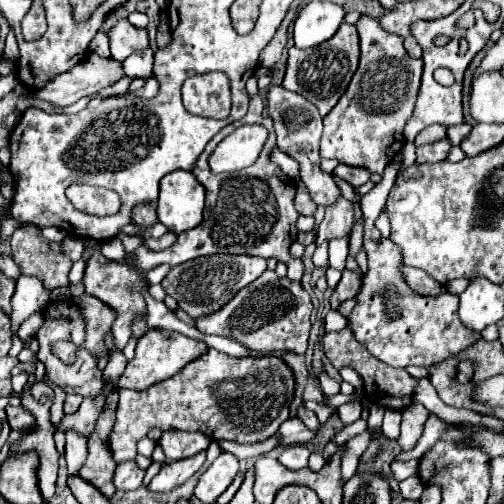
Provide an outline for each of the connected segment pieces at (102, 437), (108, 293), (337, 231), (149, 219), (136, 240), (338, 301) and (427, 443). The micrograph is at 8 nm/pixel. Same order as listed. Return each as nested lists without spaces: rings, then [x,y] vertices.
[[[100,413],[96,427],[88,439],[88,457],[80,467],[80,477],[90,481],[100,491],[104,491],[106,497],[112,497],[116,493],[116,485],[112,483],[116,461],[110,451],[110,445],[106,443],[114,423],[116,423],[114,413]]]
[[[86,239],[84,241],[84,247],[92,247],[92,255],[90,259],[86,261],[86,271],[84,271],[84,287],[86,287],[86,293],[88,295],[94,295],[98,299],[102,299],[104,303],[108,303],[116,313],[118,313],[118,319],[116,323],[112,325],[112,335],[114,335],[114,345],[118,351],[124,351],[126,343],[131,336],[131,324],[133,319],[142,315],[147,317],[146,302],[142,295],[142,289],[148,289],[150,283],[136,271],[132,269],[130,265],[124,265],[124,263],[118,263],[118,261],[110,261],[102,255],[102,247],[100,243],[92,241],[92,239]]]
[[[340,195],[340,199],[332,203],[332,207],[326,207],[324,221],[320,223],[320,229],[318,229],[316,245],[320,245],[322,241],[330,241],[334,237],[348,235],[352,229],[352,223],[354,223],[352,203]]]
[[[138,205],[132,211],[132,219],[136,225],[154,225],[156,223],[156,207],[154,205]]]
[[[118,233],[115,238],[122,241],[125,251],[127,253],[132,253],[143,243],[142,239],[140,239],[140,237],[138,236],[130,236],[122,233]]]
[[[344,269],[344,271],[342,271],[342,279],[340,279],[340,283],[336,285],[336,289],[334,289],[334,293],[332,293],[332,299],[330,299],[332,311],[338,311],[340,305],[342,305],[346,299],[356,297],[358,291],[360,291],[360,275],[356,275],[356,273],[350,271],[350,269]]]
[[[431,414],[425,423],[422,437],[418,440],[416,447],[412,451],[401,452],[395,457],[395,460],[409,461],[412,459],[420,459],[420,457],[440,439],[444,429],[446,429],[448,425],[452,424],[448,424]]]

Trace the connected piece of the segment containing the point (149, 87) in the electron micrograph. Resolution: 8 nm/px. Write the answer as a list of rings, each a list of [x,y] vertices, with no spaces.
[[[155,77],[148,79],[141,89],[135,92],[138,97],[144,97],[144,99],[150,99],[150,97],[155,97],[159,90],[159,83]]]

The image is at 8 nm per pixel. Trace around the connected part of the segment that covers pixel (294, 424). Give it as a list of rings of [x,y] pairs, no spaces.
[[[298,417],[286,419],[278,433],[280,433],[280,445],[294,445],[294,443],[302,445],[314,437],[314,431],[310,431]]]

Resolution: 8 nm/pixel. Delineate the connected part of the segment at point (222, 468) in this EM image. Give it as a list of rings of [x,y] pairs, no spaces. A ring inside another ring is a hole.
[[[223,452],[200,477],[194,495],[204,503],[214,503],[228,489],[238,471],[238,458],[231,452]]]

